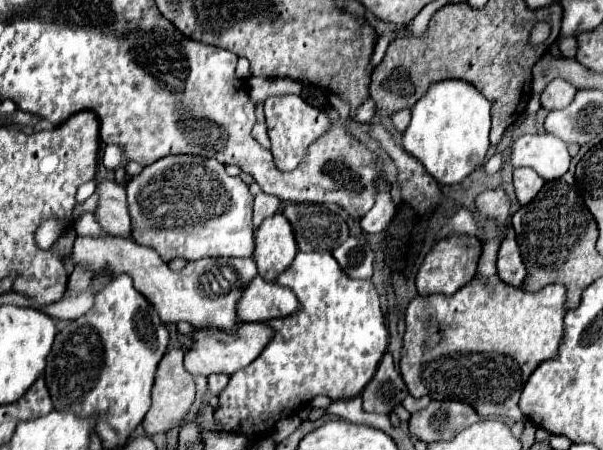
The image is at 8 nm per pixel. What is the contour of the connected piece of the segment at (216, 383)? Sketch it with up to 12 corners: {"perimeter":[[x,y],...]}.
{"perimeter":[[225,375],[209,377],[209,397],[219,397],[229,383]]}

